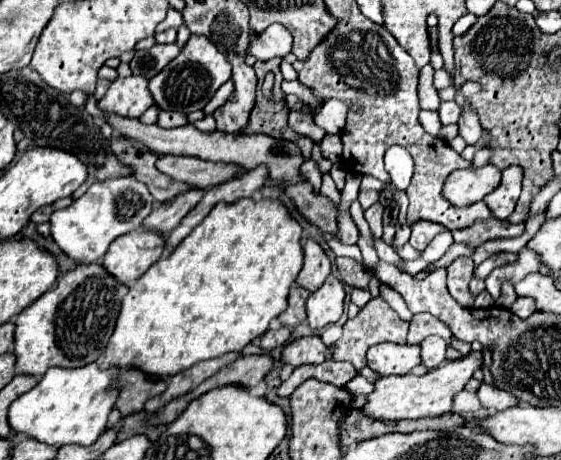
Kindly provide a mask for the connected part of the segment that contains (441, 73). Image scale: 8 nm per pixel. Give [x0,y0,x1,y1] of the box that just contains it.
[434,70,454,90]

